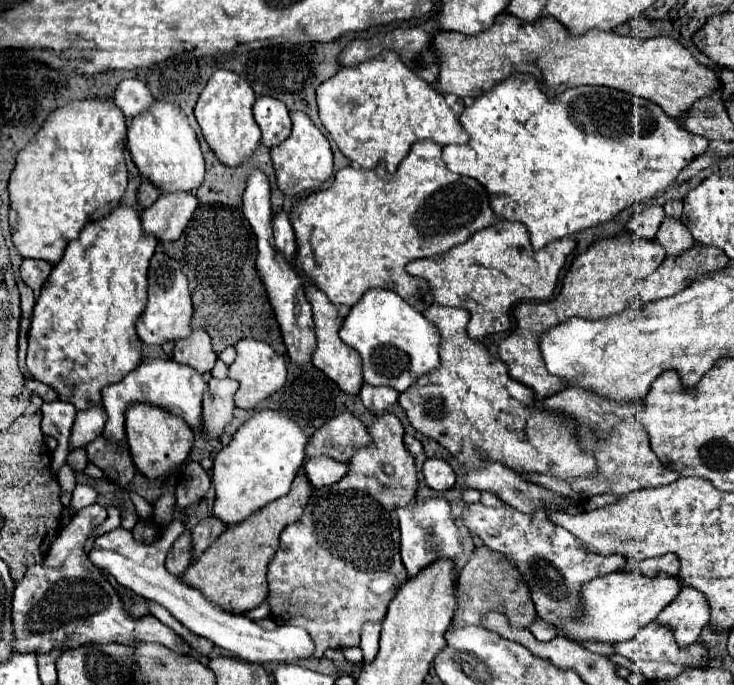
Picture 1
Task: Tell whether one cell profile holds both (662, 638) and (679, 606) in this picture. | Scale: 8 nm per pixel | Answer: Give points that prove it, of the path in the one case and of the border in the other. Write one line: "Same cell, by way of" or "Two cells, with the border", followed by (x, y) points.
Two cells, with the border (655, 620), (659, 624), (670, 628), (679, 648), (689, 647), (689, 644), (697, 641)

